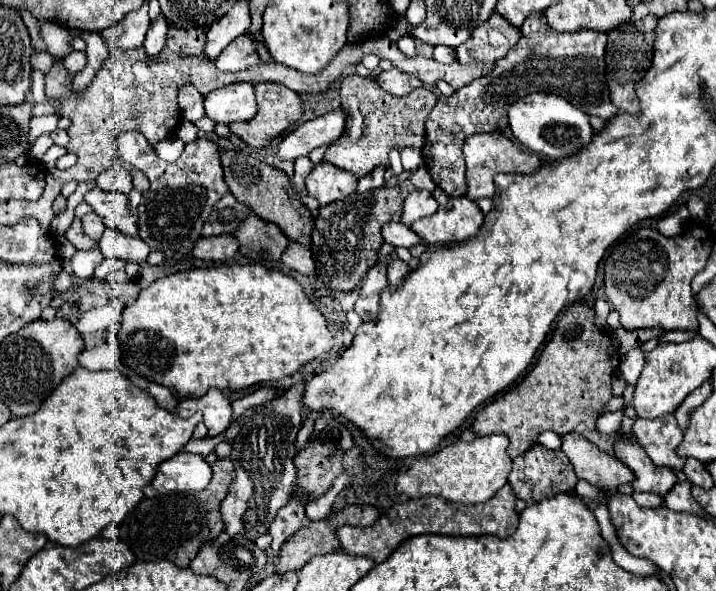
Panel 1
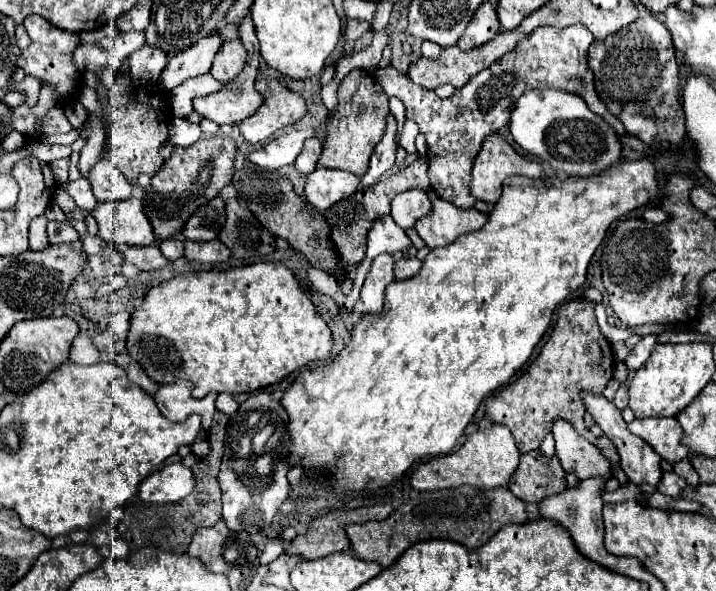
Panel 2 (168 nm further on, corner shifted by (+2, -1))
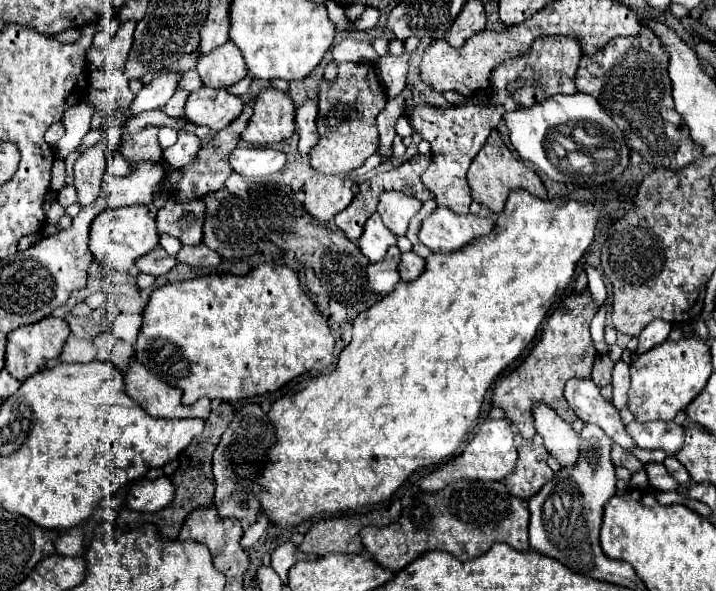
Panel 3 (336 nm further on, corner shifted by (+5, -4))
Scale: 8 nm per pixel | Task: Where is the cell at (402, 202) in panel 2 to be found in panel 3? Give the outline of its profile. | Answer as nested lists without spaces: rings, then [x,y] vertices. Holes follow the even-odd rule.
[[[384,191],[378,201],[378,215],[394,235],[406,235],[408,221],[420,211],[422,203],[402,191]]]

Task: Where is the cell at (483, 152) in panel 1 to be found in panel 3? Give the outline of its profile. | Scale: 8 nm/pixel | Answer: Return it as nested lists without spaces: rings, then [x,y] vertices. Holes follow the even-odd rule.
[[[492,129],[492,135],[482,145],[480,153],[470,163],[466,179],[472,189],[472,199],[478,201],[480,205],[488,207],[492,213],[500,213],[504,209],[506,199],[508,199],[510,191],[514,191],[514,189],[526,189],[528,193],[532,193],[534,197],[540,197],[540,199],[546,197],[546,189],[544,189],[540,177],[510,153],[510,149],[502,143],[500,135],[494,129]]]

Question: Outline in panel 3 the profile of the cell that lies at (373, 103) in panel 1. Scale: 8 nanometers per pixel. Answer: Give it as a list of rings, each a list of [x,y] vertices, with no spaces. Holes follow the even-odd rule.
[[[340,63],[332,83],[320,79],[318,99],[318,143],[310,151],[312,169],[324,175],[340,175],[360,167],[372,153],[376,153],[376,115],[386,105],[386,93],[378,81],[376,67],[372,63]]]

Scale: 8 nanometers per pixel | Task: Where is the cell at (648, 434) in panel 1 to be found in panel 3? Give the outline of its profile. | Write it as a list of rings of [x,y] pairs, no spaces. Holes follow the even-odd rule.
[[[652,421],[626,425],[626,431],[638,447],[644,449],[664,449],[666,455],[674,455],[684,443],[684,429],[676,421]]]

